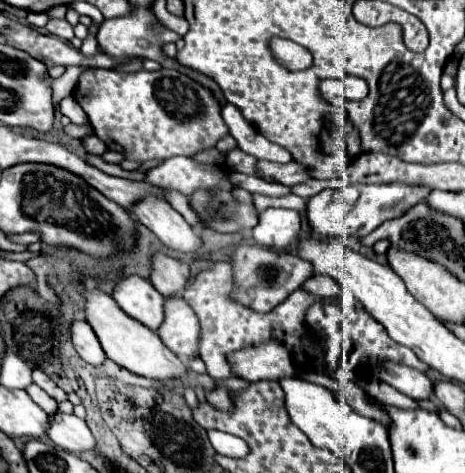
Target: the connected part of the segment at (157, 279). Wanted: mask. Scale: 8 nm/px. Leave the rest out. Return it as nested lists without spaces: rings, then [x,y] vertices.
[[[155,253],[151,263],[151,275],[149,275],[153,287],[163,295],[175,295],[181,293],[189,279],[189,265],[181,263],[165,253]]]

